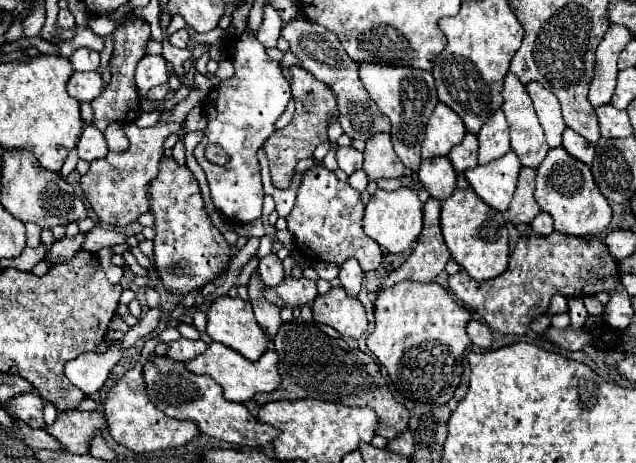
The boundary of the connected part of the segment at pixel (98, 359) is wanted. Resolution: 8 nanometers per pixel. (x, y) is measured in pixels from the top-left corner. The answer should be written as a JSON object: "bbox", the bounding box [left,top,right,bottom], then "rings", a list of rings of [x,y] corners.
{"bbox":[63,339,121,395],"rings":[[[109,339],[105,353],[81,353],[77,359],[67,361],[63,371],[75,387],[79,387],[85,395],[93,395],[103,387],[109,371],[117,365],[121,355],[121,341]]]}

